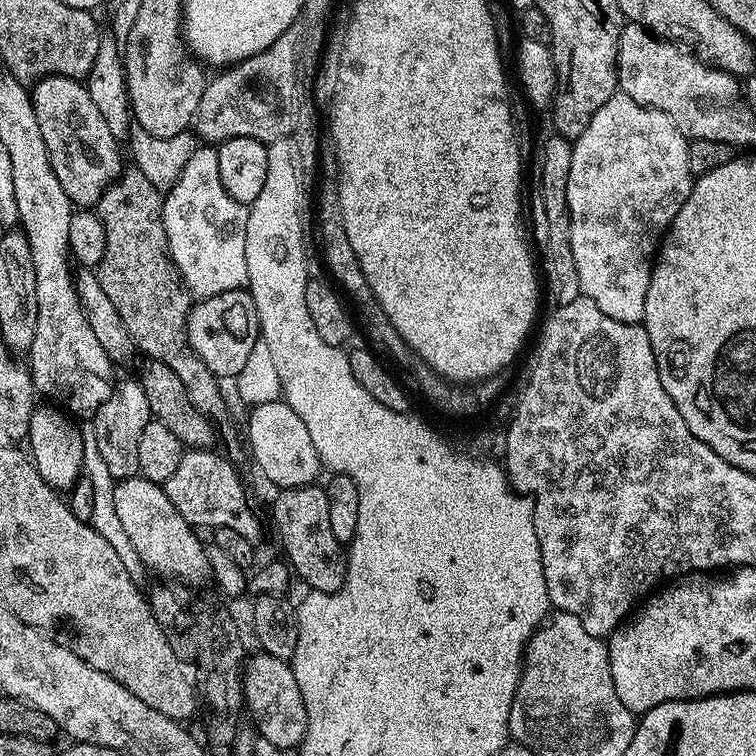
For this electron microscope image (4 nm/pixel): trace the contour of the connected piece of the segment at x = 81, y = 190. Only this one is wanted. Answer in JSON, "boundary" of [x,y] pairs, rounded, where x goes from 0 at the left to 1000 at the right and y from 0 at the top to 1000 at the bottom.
{"boundary":[[[58,101],[41,112],[40,126],[50,167],[56,171],[56,188],[61,188],[61,204],[66,204],[66,220],[71,220],[71,231],[77,234],[77,242],[82,245],[82,251],[87,251],[102,276],[120,276],[135,262],[136,254],[157,237],[165,221],[167,212],[159,208],[160,187],[146,177],[134,147],[124,140],[123,131],[104,104],[90,101]]]}

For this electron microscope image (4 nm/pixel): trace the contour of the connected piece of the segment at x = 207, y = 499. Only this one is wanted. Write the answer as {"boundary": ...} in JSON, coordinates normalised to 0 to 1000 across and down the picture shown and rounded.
{"boundary":[[[247,594],[230,627],[217,638],[217,651],[253,696],[267,701],[304,698],[335,720],[340,718],[344,688],[328,664],[313,627],[316,623],[296,602],[284,598],[279,594]]]}

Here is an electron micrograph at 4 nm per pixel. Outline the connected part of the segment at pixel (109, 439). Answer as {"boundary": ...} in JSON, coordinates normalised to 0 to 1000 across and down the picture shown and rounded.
{"boundary":[[[179,501],[164,503],[149,512],[148,520],[135,532],[135,537],[124,546],[124,560],[130,574],[130,597],[140,610],[140,618],[153,636],[165,635],[181,628],[183,595],[193,585],[190,570],[196,561],[202,560],[198,532],[193,532],[193,521],[188,511]]]}

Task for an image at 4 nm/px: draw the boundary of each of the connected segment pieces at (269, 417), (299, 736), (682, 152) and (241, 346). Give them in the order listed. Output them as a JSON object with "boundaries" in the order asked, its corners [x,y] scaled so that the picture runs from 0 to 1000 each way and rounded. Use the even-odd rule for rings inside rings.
{"boundaries":[[[[374,528],[352,532],[335,538],[328,546],[328,579],[325,593],[332,607],[339,607],[344,624],[366,647],[403,646],[407,640],[422,636],[426,615],[421,595],[415,595],[415,585],[410,581],[410,569],[405,569],[405,558],[389,548],[389,542]]],[[[340,865],[327,872],[320,886],[321,930],[327,943],[339,951],[337,962],[354,976],[362,987],[374,992],[396,991],[405,971],[407,951],[405,934],[397,922],[394,910],[386,910],[376,894],[389,894],[385,880],[368,870]]],[[[819,119],[786,156],[780,156],[780,167],[761,181],[757,208],[749,213],[751,234],[743,263],[751,278],[751,313],[765,352],[767,385],[796,413],[810,413],[817,426],[844,429],[852,422],[852,376],[860,378],[878,308],[892,294],[897,278],[902,278],[902,267],[907,267],[918,242],[910,188],[886,151],[849,140]]],[[[327,384],[283,389],[271,397],[261,396],[249,418],[249,450],[257,466],[287,500],[312,500],[345,448],[344,422],[336,394]]]]}

